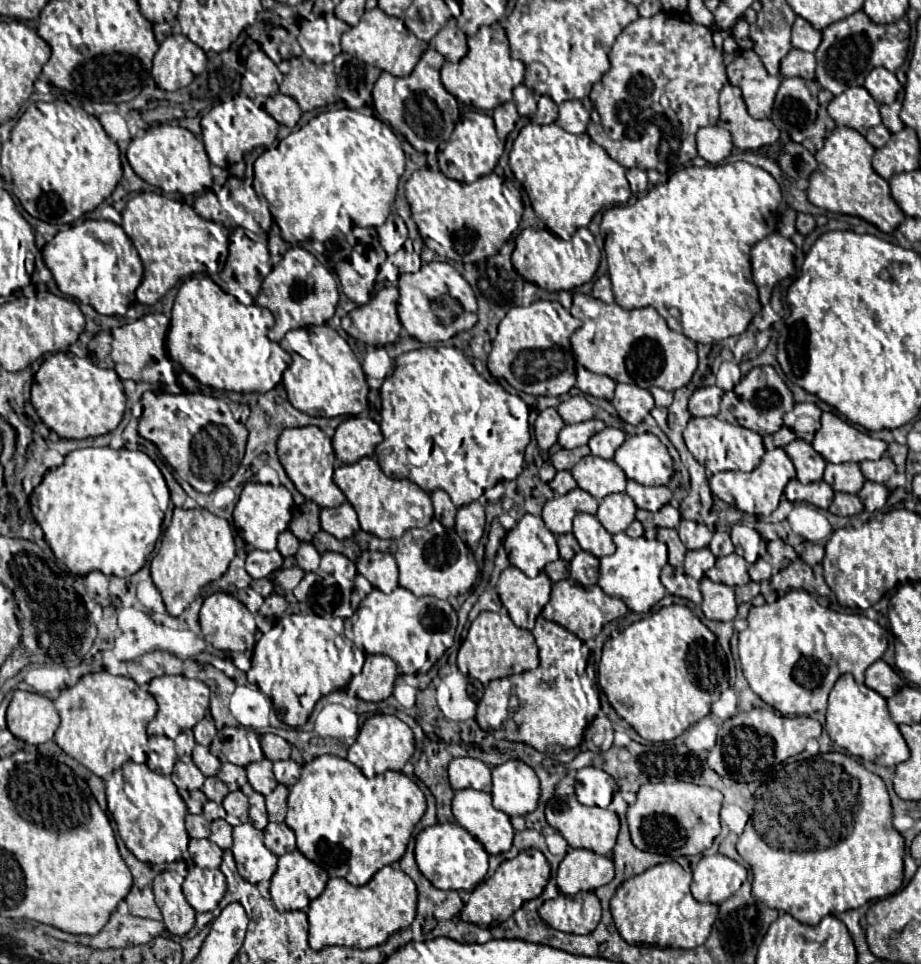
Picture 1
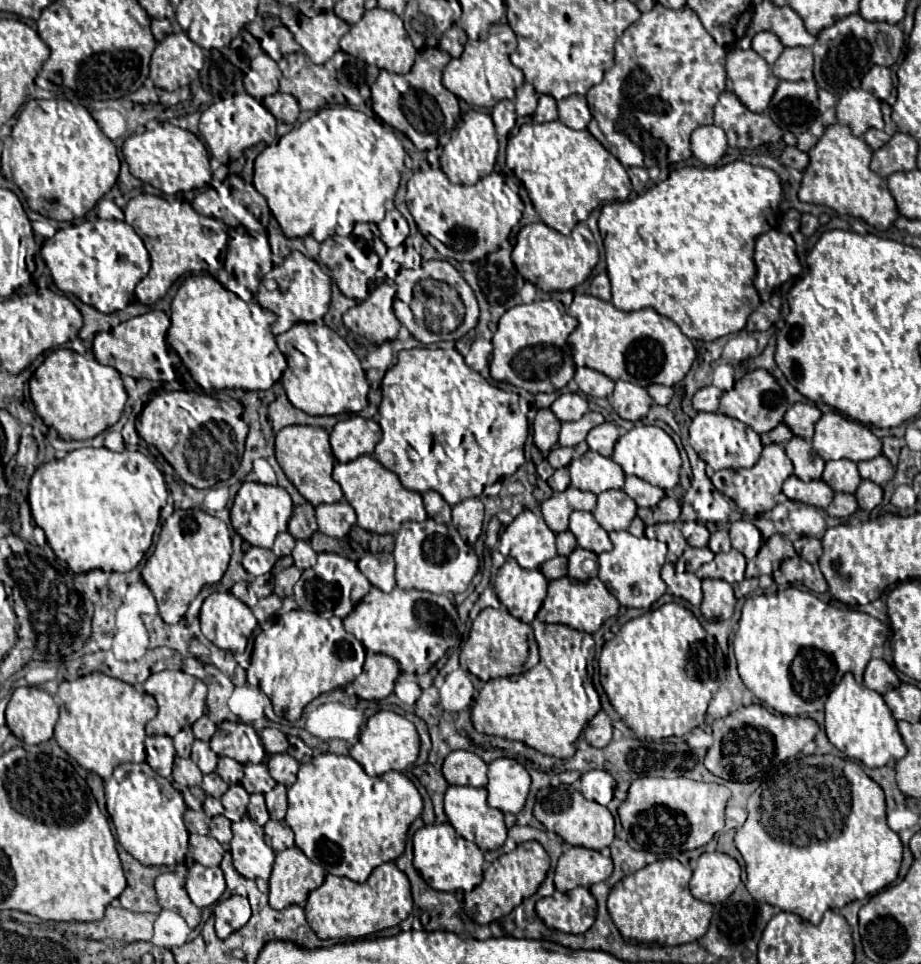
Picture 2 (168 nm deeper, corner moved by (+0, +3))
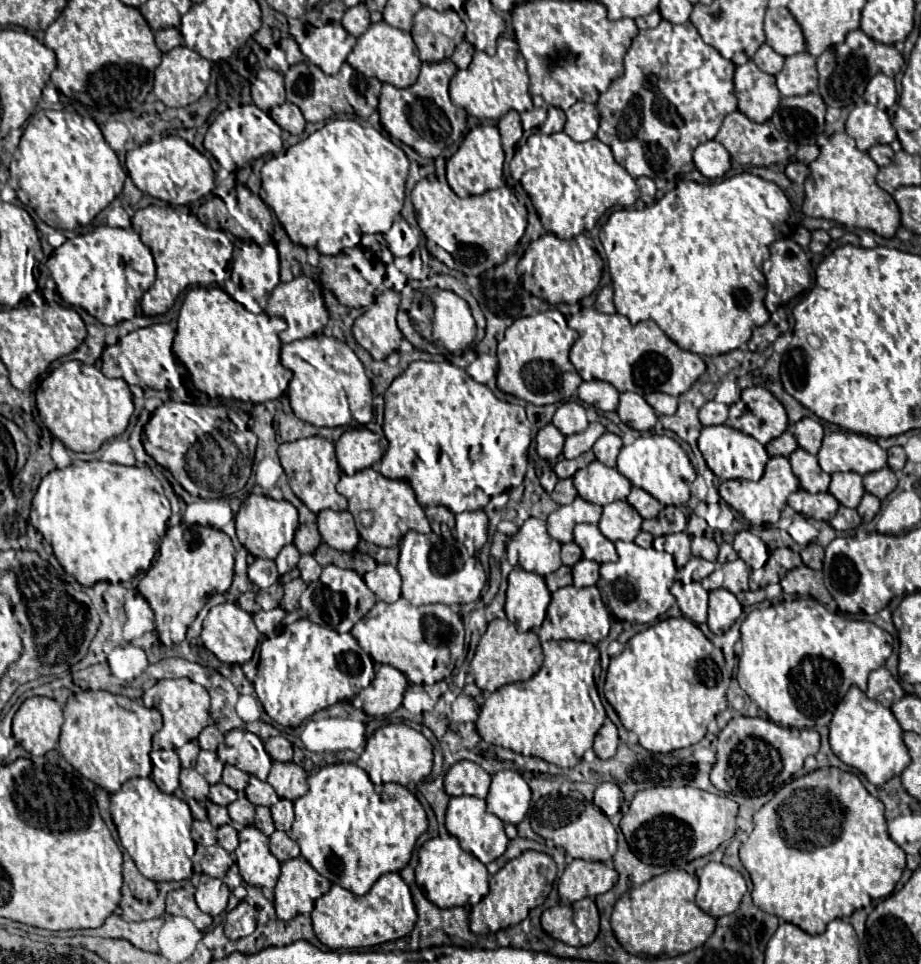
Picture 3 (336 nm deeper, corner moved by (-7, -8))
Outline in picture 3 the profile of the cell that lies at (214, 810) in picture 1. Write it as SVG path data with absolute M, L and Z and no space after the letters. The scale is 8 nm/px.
M206 802L206 808L208 808L208 820L212 822L214 828L220 828L224 824L230 824L230 816L228 816L228 810L224 806Z

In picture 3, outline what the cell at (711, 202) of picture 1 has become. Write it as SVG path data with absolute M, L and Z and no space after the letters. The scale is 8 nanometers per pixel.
M750 172L736 174L732 178L724 178L718 182L708 182L708 184L698 184L692 180L682 180L676 184L674 190L666 192L660 200L656 200L652 206L646 206L644 210L616 210L610 214L606 224L600 230L600 242L606 252L610 276L612 276L612 286L614 286L614 306L616 312L626 316L632 324L642 322L642 320L654 320L660 330L682 350L694 352L698 356L716 356L716 354L726 354L736 350L738 346L746 344L750 340L752 328L762 326L770 320L770 314L764 306L764 296L766 296L766 278L762 274L762 262L770 258L770 246L772 242L786 232L784 222L788 220L790 212L790 202L786 194L774 184L768 182L760 176L754 176Z

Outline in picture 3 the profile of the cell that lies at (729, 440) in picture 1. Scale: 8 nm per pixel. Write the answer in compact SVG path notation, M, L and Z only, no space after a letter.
M708 426L700 432L698 438L698 448L708 464L708 468L724 482L724 480L736 480L736 478L744 478L744 480L760 480L764 466L768 462L768 452L766 448L754 440L748 434L742 434L734 428L728 426Z

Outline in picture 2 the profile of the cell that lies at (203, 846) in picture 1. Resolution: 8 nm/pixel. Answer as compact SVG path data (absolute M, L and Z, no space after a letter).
M191 835L188 841L189 851L191 851L191 858L205 867L215 867L221 863L225 849L221 847L221 843L211 837L211 835Z

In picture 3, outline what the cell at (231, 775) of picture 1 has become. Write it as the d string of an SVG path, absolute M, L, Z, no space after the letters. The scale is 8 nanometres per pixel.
M224 766L224 774L222 774L222 782L226 784L226 786L230 786L232 790L236 790L240 796L244 794L244 788L248 786L248 778L250 778L250 774L248 772L244 772L244 770L240 770L240 768L236 768L236 766Z

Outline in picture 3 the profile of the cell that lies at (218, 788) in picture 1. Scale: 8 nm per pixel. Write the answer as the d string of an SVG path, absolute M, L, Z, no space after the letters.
M218 782L218 784L210 786L210 794L208 794L208 798L210 798L214 804L218 804L218 806L228 806L230 802L236 800L236 792L234 792L232 788L228 788L226 784Z

